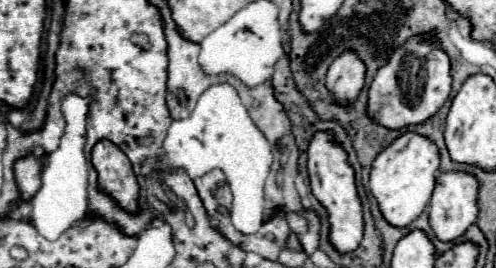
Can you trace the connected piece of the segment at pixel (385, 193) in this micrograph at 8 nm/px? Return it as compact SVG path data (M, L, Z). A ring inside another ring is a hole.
M408 131L394 139L384 151L374 159L370 171L370 191L378 199L384 219L396 227L410 225L430 203L434 183L438 177L440 151L430 137Z

